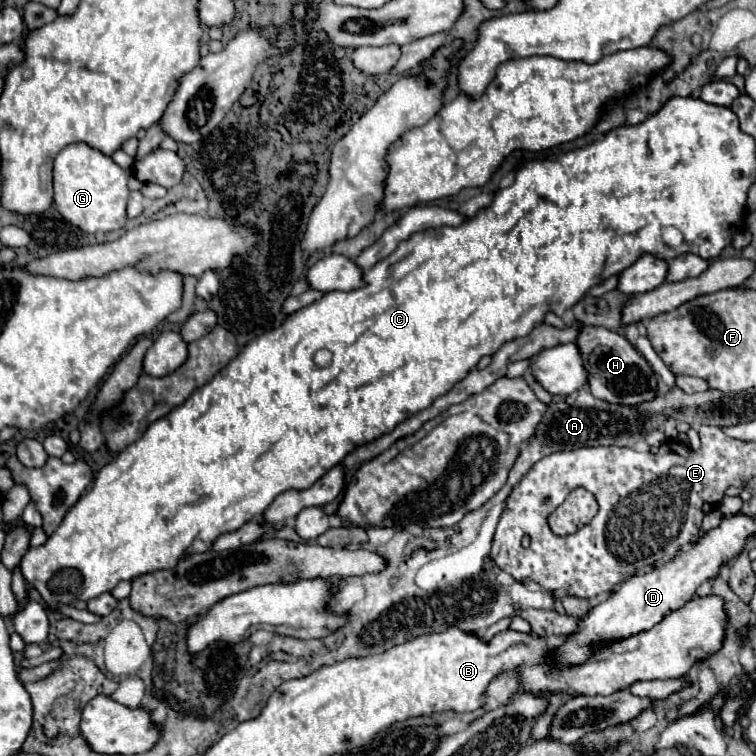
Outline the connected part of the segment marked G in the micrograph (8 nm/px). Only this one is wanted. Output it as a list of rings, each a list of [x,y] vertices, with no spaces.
[[[75,142],[65,146],[55,158],[53,204],[67,222],[79,226],[87,234],[121,230],[127,222],[125,216],[125,206],[129,196],[127,180],[129,172],[119,164],[115,164],[111,156],[105,156],[103,152],[85,142]]]

